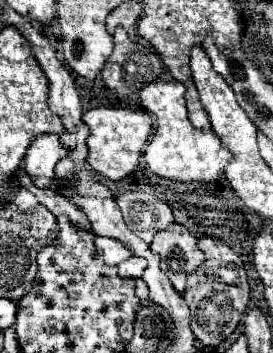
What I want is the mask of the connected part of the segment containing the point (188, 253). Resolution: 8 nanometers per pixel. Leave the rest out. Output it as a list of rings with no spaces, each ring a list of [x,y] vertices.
[[[171,224],[167,230],[155,234],[151,250],[161,256],[161,270],[167,274],[179,294],[185,290],[185,280],[205,260],[205,254],[197,248],[197,238],[181,224]]]

